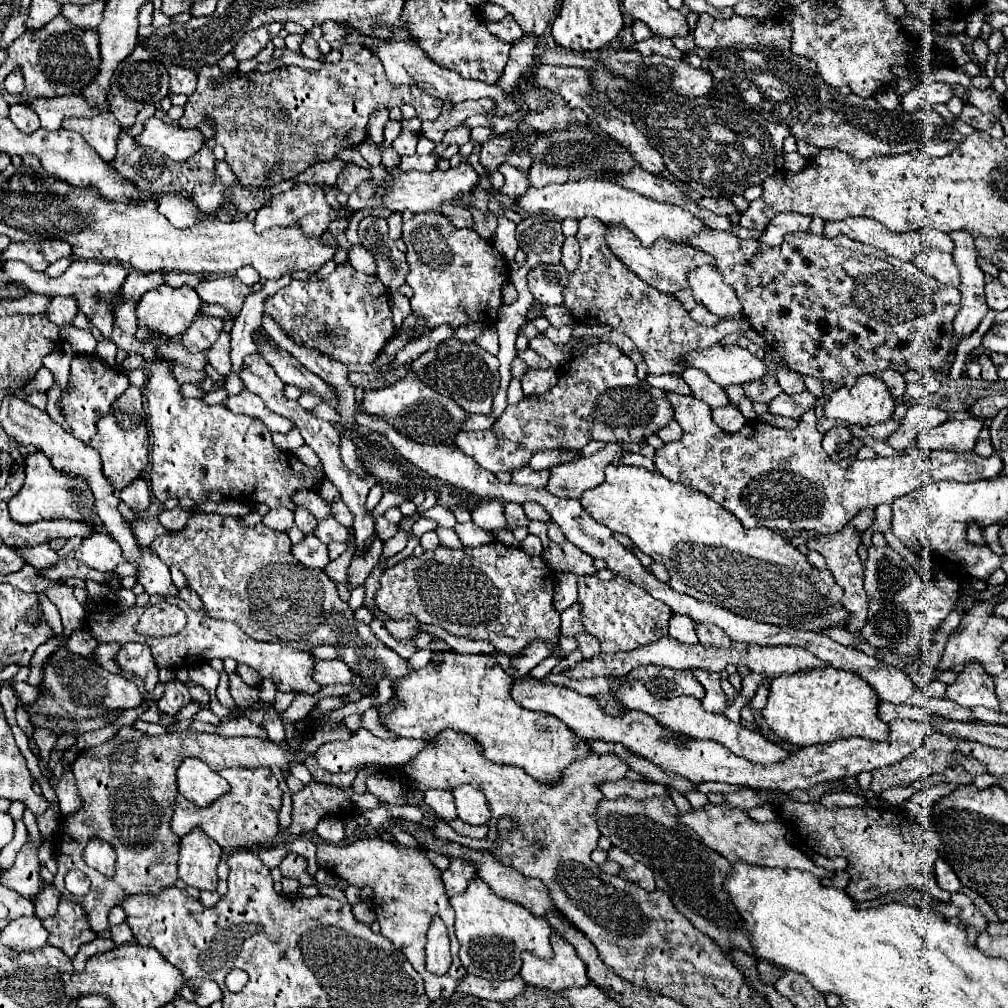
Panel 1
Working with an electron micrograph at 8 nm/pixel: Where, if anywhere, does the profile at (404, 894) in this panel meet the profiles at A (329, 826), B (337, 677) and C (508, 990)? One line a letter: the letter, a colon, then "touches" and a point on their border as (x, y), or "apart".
A: touches (329, 842)
B: apart
C: touches (458, 981)

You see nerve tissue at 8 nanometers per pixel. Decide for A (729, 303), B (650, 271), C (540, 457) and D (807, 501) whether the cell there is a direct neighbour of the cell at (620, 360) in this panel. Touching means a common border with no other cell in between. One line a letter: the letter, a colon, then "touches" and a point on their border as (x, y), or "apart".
A: apart
B: apart
C: touches (552, 448)
D: touches (669, 403)

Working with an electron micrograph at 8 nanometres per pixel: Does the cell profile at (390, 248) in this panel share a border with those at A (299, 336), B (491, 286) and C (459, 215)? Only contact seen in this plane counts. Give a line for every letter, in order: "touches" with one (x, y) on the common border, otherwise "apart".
A: touches (382, 283)
B: touches (409, 267)
C: apart

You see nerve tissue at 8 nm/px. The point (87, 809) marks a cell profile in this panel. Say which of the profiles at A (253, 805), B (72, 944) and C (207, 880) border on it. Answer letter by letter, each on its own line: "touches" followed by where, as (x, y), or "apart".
A: touches (172, 816)
B: touches (85, 911)
C: touches (178, 858)

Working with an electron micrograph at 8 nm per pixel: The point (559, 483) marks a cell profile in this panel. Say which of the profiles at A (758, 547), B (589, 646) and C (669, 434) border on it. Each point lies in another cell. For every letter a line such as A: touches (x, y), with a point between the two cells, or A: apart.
A: touches (598, 483)
B: apart
C: apart

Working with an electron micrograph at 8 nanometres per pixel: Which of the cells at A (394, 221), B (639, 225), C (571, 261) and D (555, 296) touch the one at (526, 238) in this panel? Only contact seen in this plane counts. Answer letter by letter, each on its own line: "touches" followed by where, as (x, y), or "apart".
A: apart
B: touches (545, 215)
C: touches (561, 249)
D: touches (542, 264)

